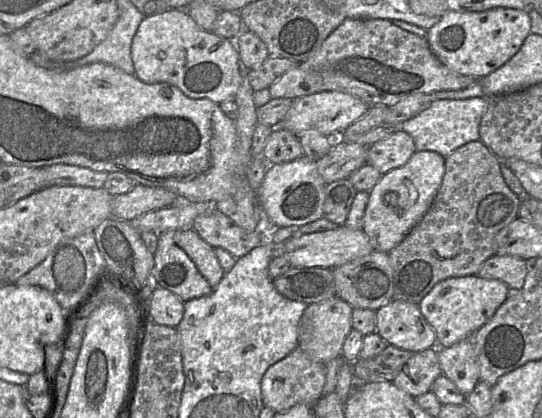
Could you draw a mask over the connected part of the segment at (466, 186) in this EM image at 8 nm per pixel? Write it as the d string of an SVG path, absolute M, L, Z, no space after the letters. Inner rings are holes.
M480 140L471 141L454 150L450 155L445 157L445 173L443 180L429 210L421 221L404 237L404 239L388 253L389 262L393 270L392 300L404 301L418 305L424 296L426 296L438 282L447 278L476 275L483 263L495 254L495 238L497 233L518 217L520 203L520 197L518 197L508 187L501 175L500 159L495 156L483 142Z

